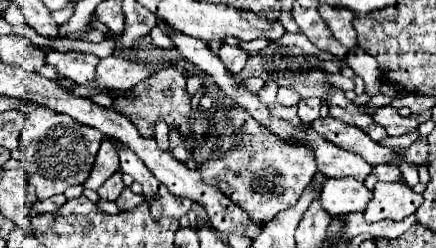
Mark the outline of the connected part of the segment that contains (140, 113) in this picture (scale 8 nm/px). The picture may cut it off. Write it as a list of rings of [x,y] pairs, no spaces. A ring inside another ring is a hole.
[[[176,67],[156,71],[148,79],[140,81],[140,85],[132,87],[132,101],[124,101],[120,97],[120,101],[114,101],[112,109],[116,109],[118,113],[124,113],[138,127],[138,131],[146,137],[154,137],[152,129],[154,129],[156,121],[166,121],[168,125],[176,125],[176,129],[182,135],[194,133],[194,147],[202,135],[214,133],[214,129],[208,123],[206,113],[190,107],[190,99],[188,99],[188,91],[186,91],[186,75],[184,75],[184,71],[180,71]]]

